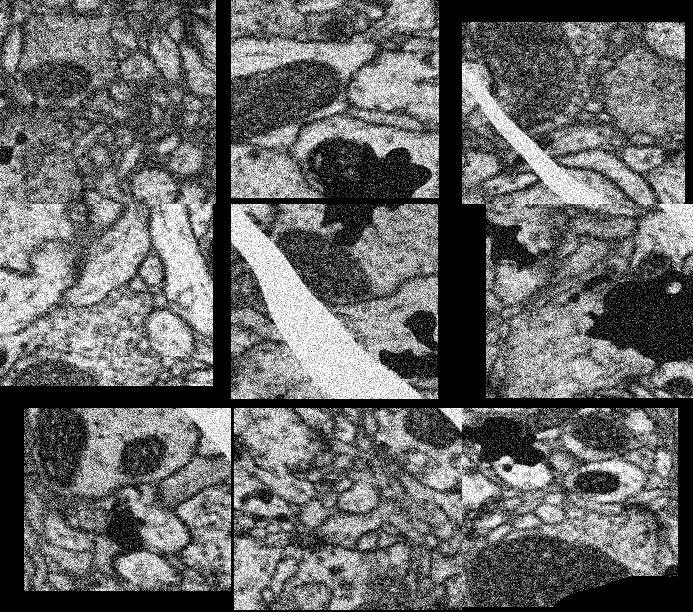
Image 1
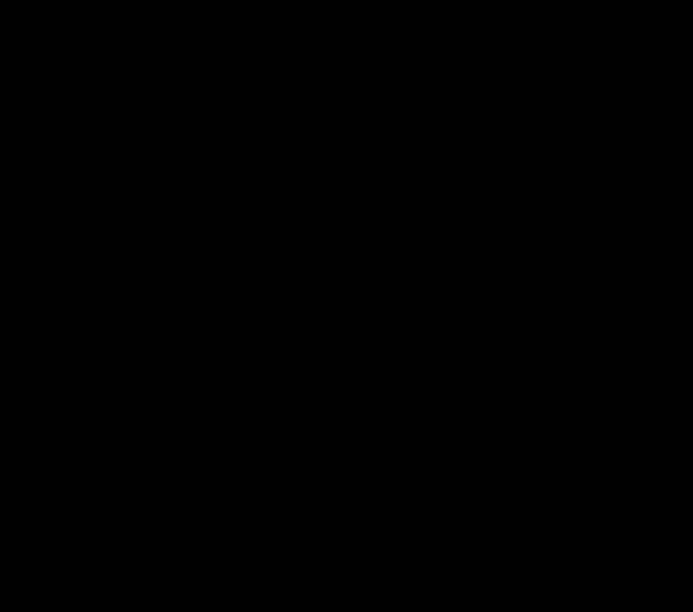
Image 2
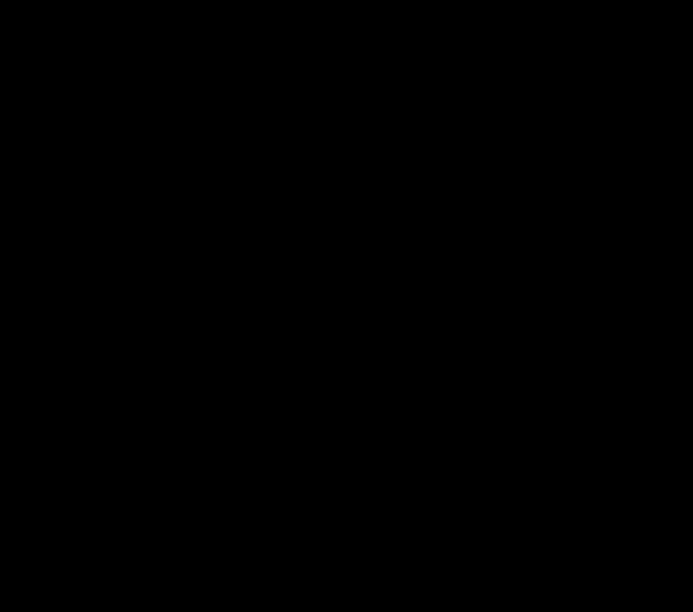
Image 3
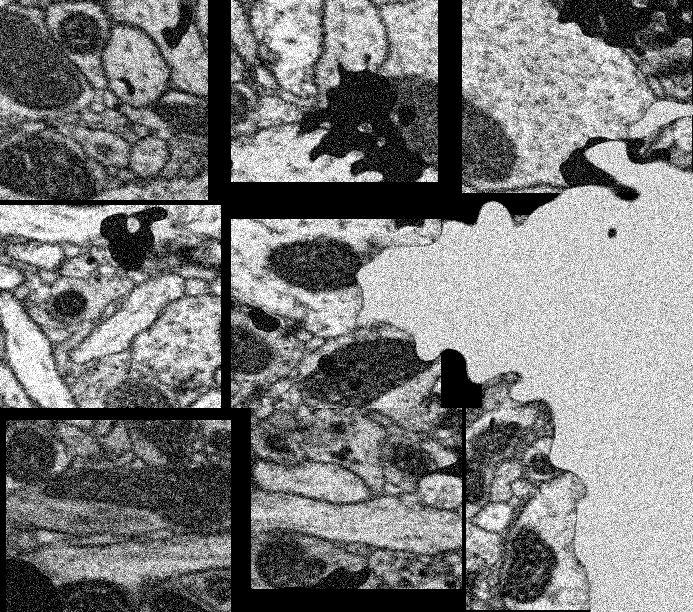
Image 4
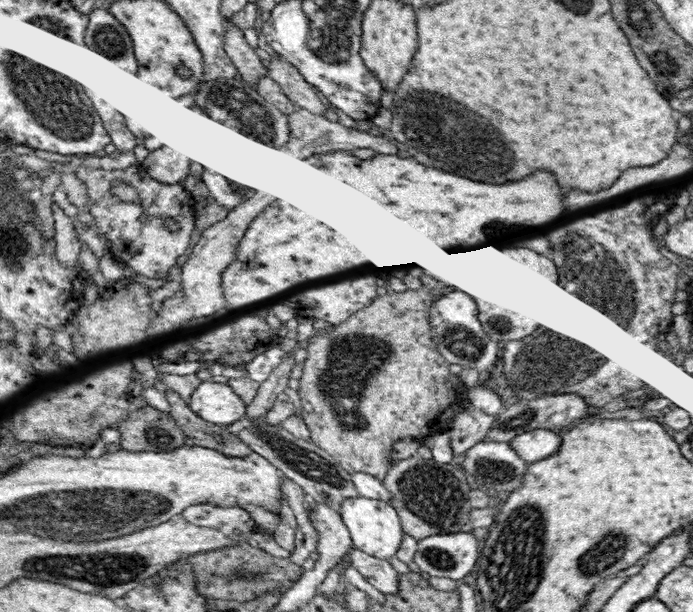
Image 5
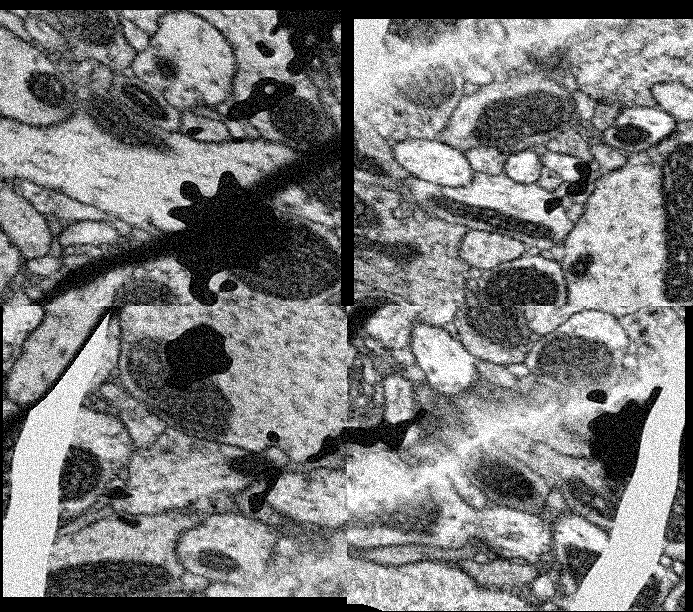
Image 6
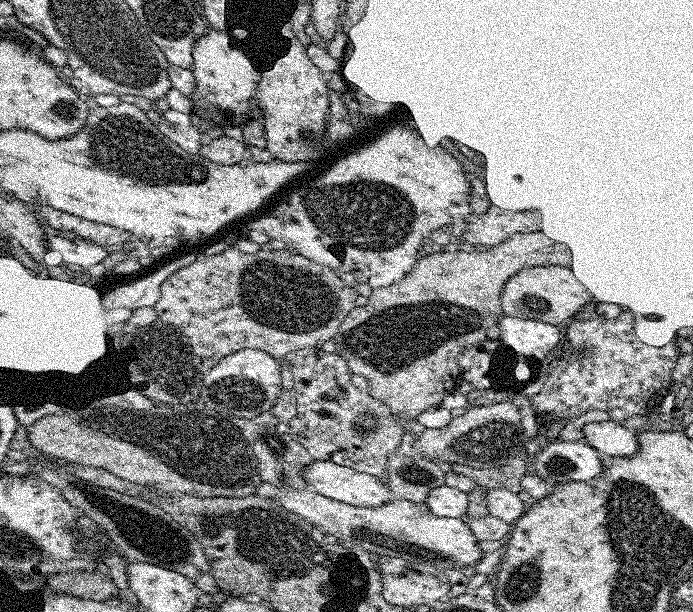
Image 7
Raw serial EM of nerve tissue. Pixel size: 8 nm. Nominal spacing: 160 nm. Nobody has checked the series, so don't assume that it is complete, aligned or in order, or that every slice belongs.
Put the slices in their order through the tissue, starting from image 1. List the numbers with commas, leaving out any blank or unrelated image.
1, 5, 4, 7, 6

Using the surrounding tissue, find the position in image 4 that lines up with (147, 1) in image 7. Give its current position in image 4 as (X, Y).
(62, 21)

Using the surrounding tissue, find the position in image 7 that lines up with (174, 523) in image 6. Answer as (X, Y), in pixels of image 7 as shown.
(490, 268)

